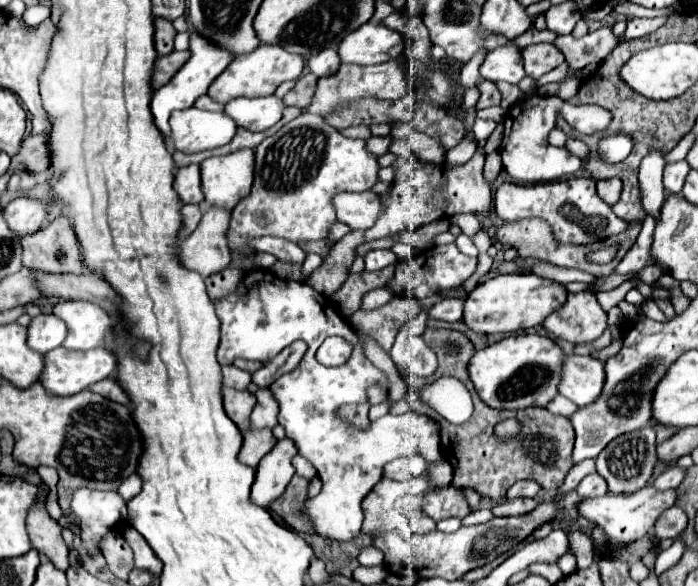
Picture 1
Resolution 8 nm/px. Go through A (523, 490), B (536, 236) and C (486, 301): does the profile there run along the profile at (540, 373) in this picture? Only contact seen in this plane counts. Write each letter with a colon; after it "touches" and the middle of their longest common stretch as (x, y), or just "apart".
A: apart
B: apart
C: touches (512, 333)

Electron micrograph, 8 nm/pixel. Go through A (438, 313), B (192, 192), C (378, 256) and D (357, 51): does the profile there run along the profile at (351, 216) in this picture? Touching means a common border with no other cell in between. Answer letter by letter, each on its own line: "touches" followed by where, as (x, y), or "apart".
A: apart
B: apart
C: apart
D: apart

